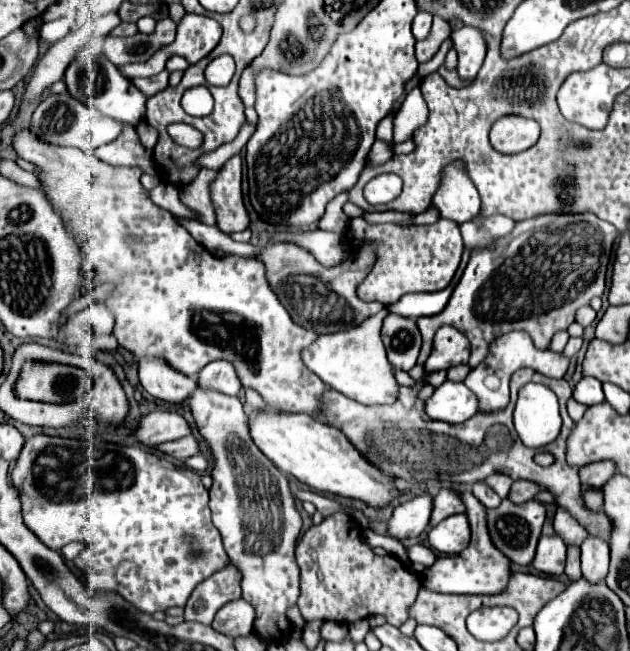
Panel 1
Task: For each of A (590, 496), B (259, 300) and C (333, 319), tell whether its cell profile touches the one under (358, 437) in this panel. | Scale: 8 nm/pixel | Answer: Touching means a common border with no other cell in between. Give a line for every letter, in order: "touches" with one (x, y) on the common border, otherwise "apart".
A: touches (584, 505)
B: touches (319, 400)
C: apart

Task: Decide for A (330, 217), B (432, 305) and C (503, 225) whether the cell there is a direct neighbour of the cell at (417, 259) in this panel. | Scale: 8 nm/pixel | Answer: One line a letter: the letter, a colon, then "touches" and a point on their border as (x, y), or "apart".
A: touches (349, 227)
B: touches (416, 291)
C: touches (461, 236)

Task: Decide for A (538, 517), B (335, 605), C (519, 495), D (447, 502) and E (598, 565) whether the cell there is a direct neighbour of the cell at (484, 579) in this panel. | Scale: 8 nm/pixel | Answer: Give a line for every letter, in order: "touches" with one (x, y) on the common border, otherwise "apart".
A: touches (492, 541)
B: touches (419, 580)
C: apart
D: touches (462, 501)
E: apart

